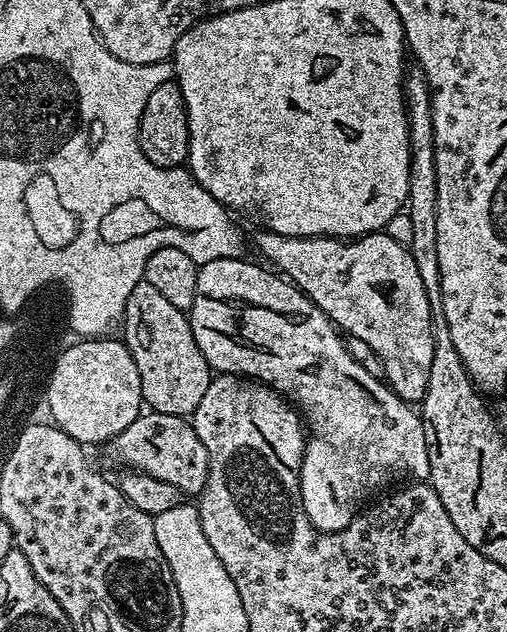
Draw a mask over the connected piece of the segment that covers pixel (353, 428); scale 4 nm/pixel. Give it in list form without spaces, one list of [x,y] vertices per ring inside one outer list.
[[[242,257],[232,259],[212,259],[212,263],[204,263],[198,266],[198,278],[196,279],[196,299],[192,299],[192,307],[188,310],[192,335],[204,355],[204,359],[211,367],[211,370],[218,373],[233,373],[239,377],[260,381],[264,385],[269,385],[271,389],[282,394],[291,405],[295,406],[304,418],[308,426],[308,436],[306,439],[306,450],[302,453],[302,466],[300,467],[300,495],[302,496],[302,506],[308,515],[310,522],[319,529],[321,533],[338,533],[360,510],[375,496],[381,485],[386,485],[389,481],[394,481],[397,477],[402,479],[426,479],[430,475],[430,460],[428,459],[428,443],[424,435],[422,418],[419,410],[409,401],[401,401],[395,393],[390,390],[381,376],[370,374],[371,370],[367,366],[356,363],[352,359],[349,344],[344,340],[343,334],[339,332],[333,321],[327,317],[325,311],[310,300],[293,281],[261,264],[253,265]]]

